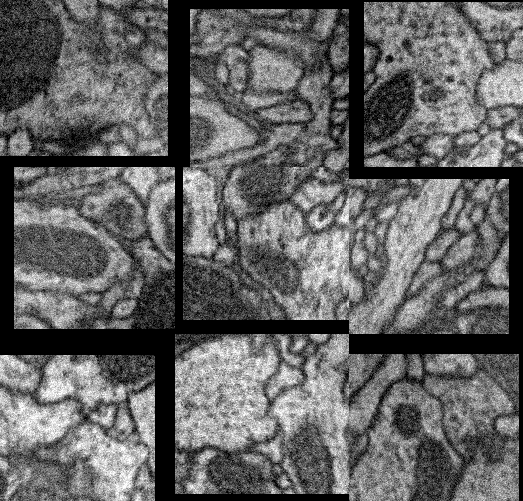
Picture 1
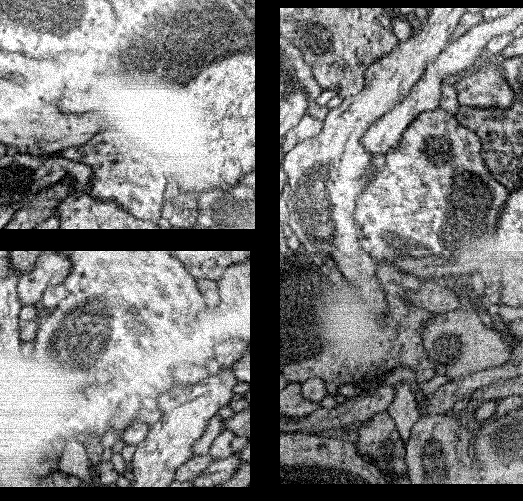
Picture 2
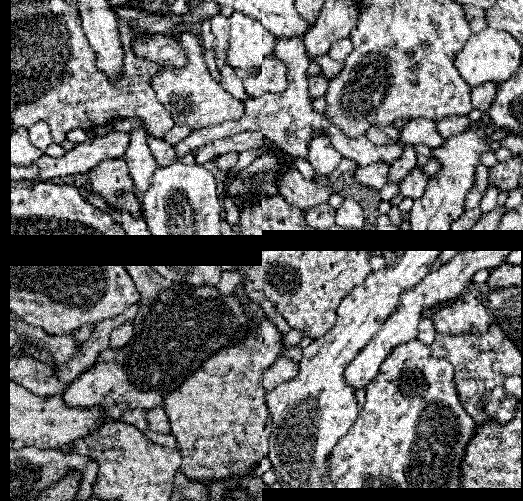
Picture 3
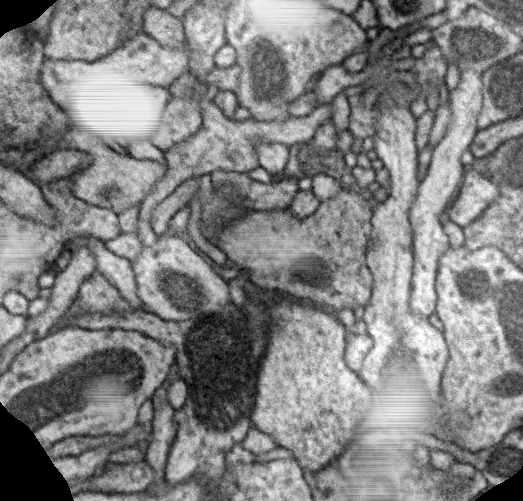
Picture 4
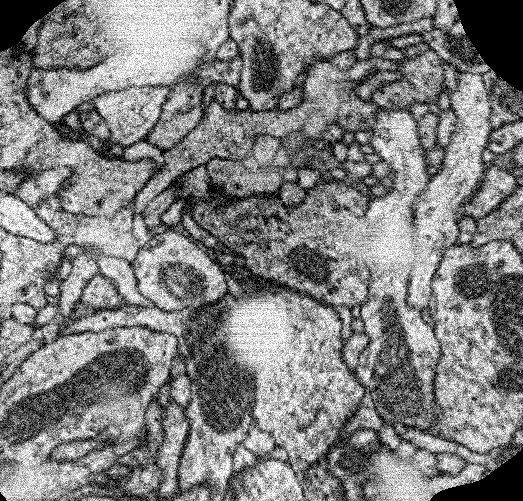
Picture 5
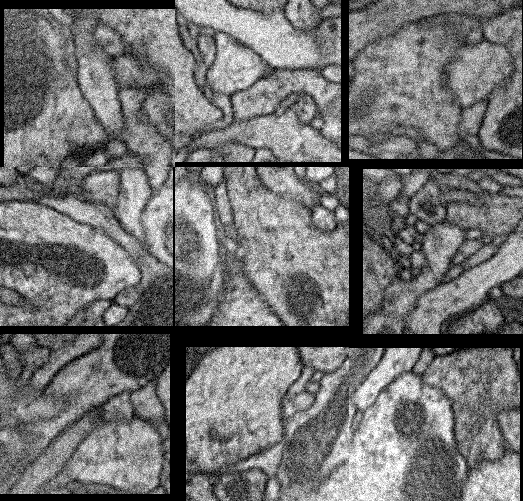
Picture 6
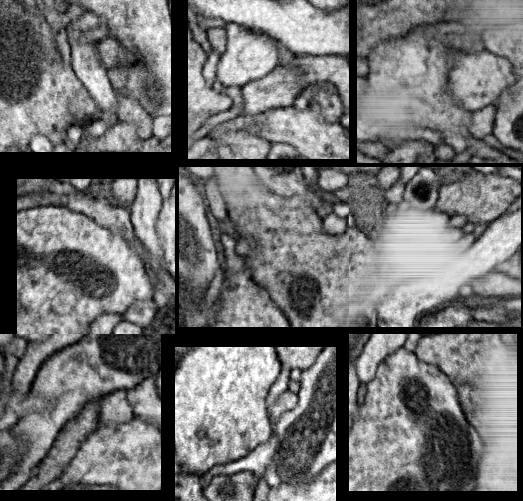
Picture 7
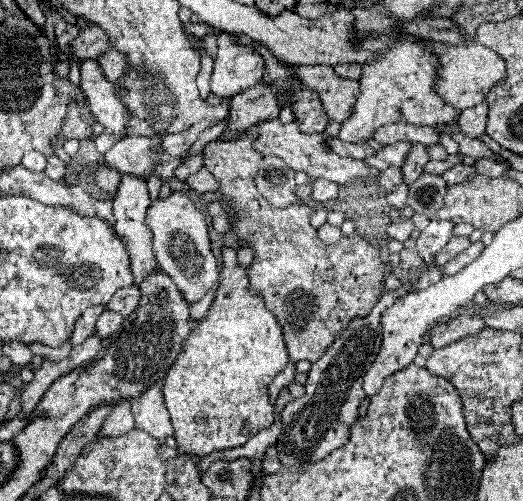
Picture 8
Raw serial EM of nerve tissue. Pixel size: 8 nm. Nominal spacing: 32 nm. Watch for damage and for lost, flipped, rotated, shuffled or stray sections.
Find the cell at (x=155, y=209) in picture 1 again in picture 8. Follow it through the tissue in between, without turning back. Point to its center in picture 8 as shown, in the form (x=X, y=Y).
(x=182, y=248)

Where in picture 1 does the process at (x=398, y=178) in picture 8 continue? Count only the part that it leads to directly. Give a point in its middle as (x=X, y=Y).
(x=349, y=202)

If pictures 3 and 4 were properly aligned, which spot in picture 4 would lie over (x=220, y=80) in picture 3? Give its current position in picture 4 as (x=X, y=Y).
(x=131, y=153)

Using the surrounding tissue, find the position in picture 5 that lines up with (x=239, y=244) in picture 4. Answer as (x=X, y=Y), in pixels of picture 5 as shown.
(x=231, y=230)

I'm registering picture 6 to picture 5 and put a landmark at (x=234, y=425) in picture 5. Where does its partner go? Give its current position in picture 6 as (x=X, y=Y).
(x=134, y=372)

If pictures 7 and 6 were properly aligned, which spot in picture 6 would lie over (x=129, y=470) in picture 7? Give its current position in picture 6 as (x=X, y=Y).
(x=123, y=470)

